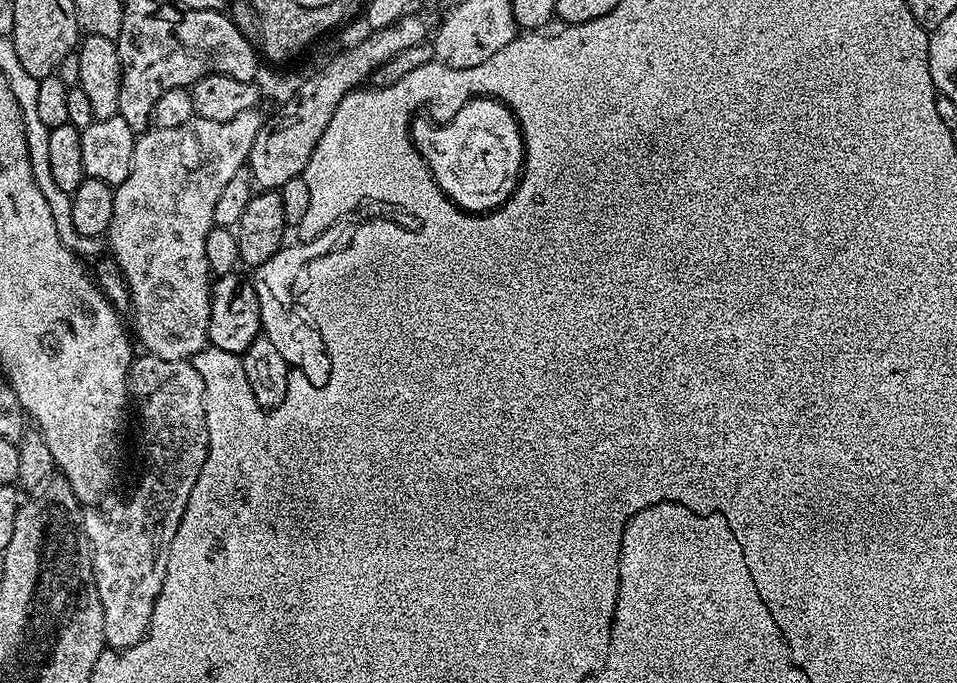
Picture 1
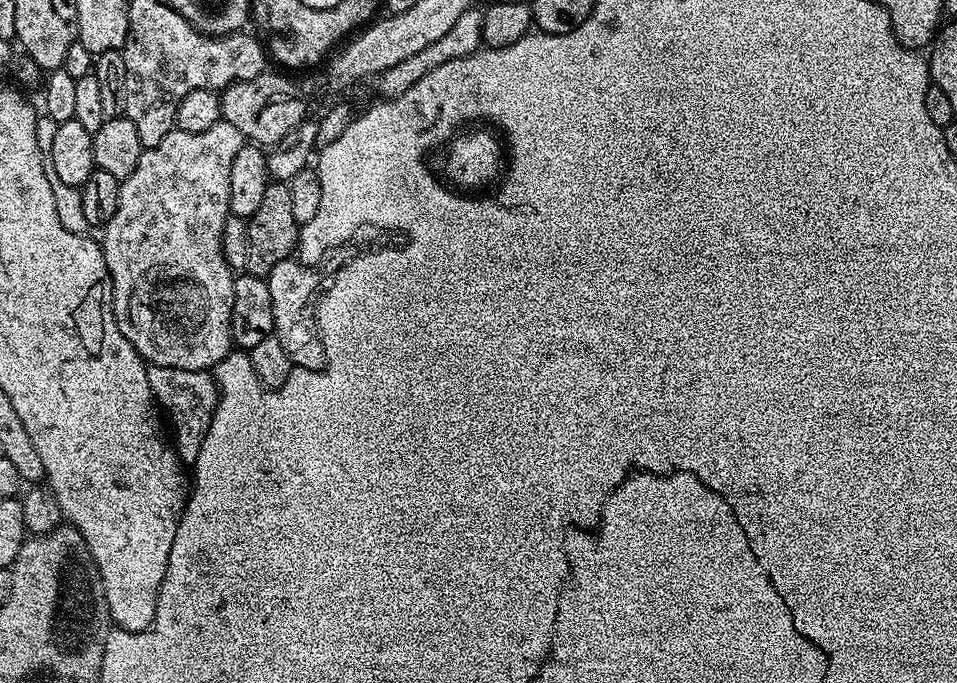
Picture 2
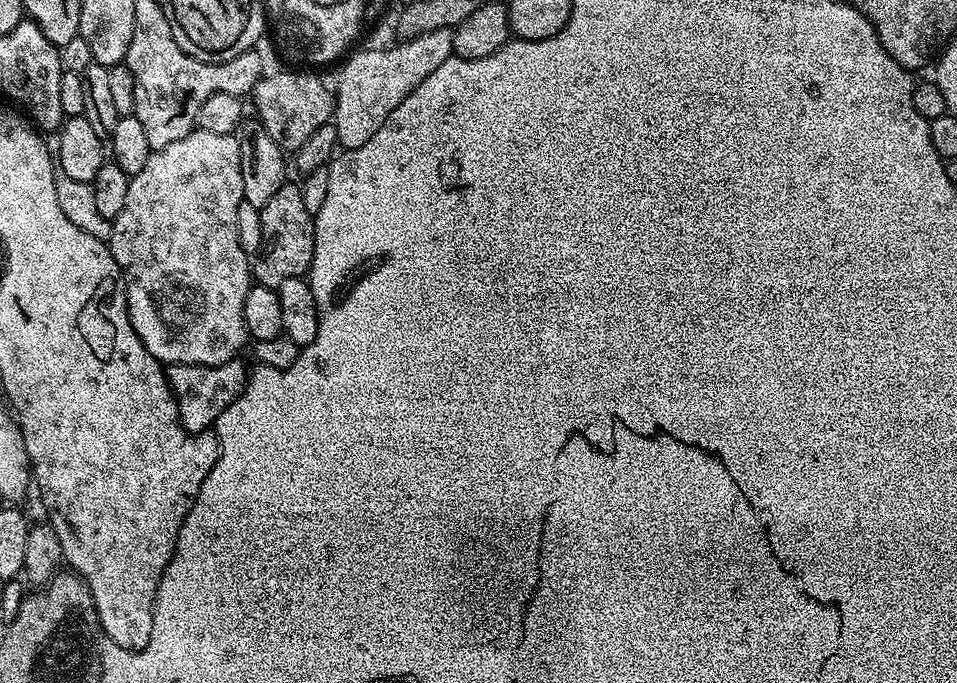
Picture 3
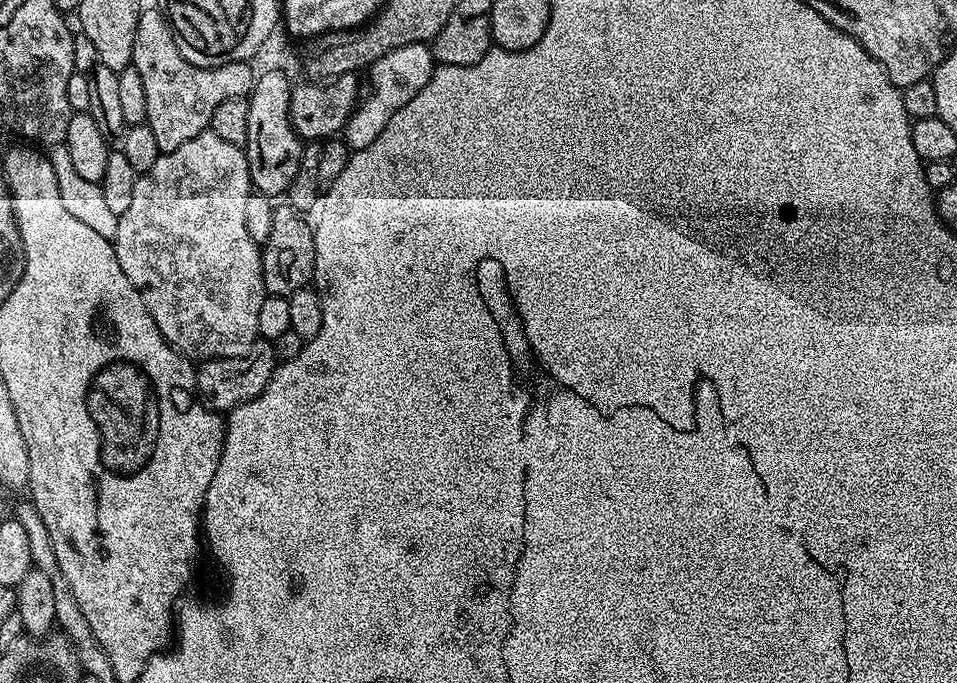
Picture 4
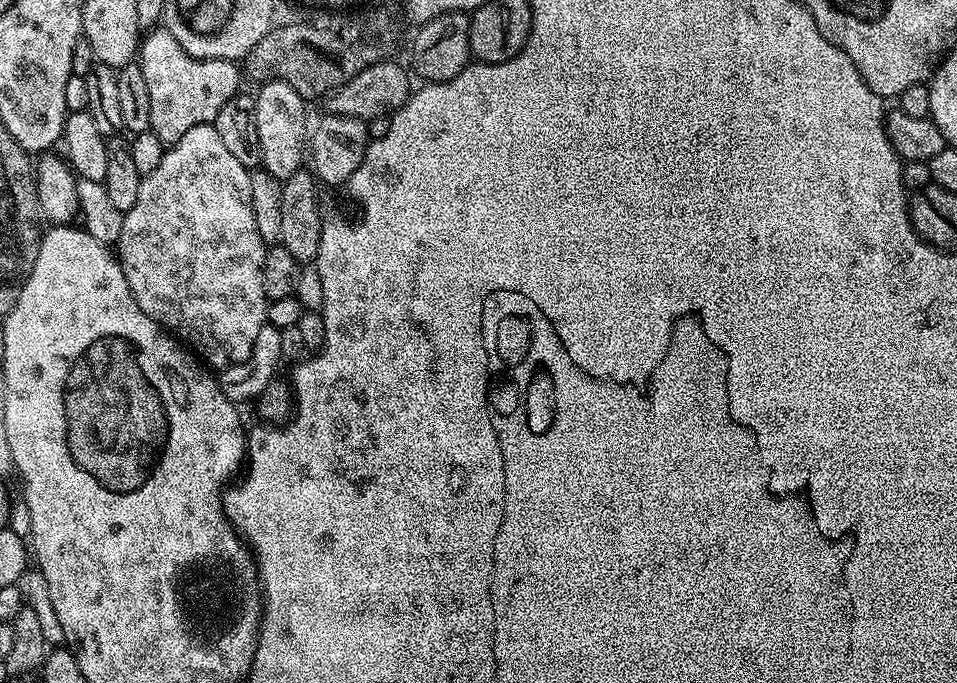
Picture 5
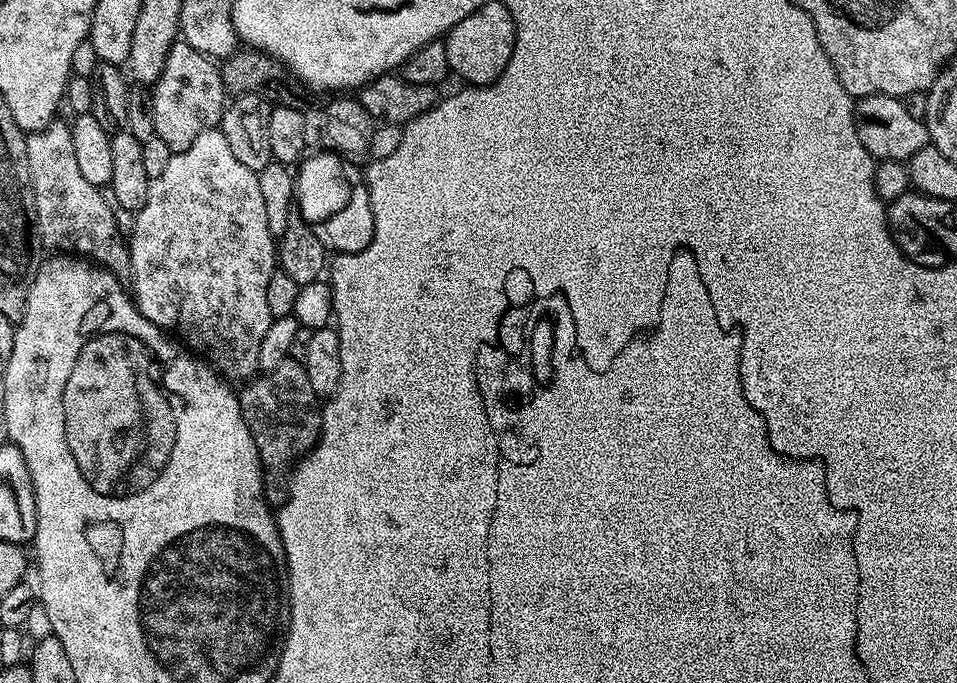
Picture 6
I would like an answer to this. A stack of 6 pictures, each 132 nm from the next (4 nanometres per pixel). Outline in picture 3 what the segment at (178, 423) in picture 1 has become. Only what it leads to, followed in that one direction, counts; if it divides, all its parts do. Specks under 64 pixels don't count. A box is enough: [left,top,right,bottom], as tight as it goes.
[168,358,249,434]

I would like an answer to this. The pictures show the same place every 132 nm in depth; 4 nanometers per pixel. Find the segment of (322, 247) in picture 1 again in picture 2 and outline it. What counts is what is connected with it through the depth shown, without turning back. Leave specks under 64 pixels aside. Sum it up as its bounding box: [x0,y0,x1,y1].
[266,258,328,372]

